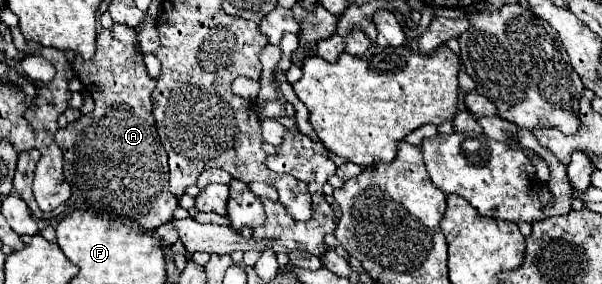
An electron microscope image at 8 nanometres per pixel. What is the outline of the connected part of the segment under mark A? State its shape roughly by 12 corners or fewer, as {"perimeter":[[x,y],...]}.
{"perimeter":[[114,23],[72,63],[96,109],[56,133],[68,207],[172,221],[156,81]]}

